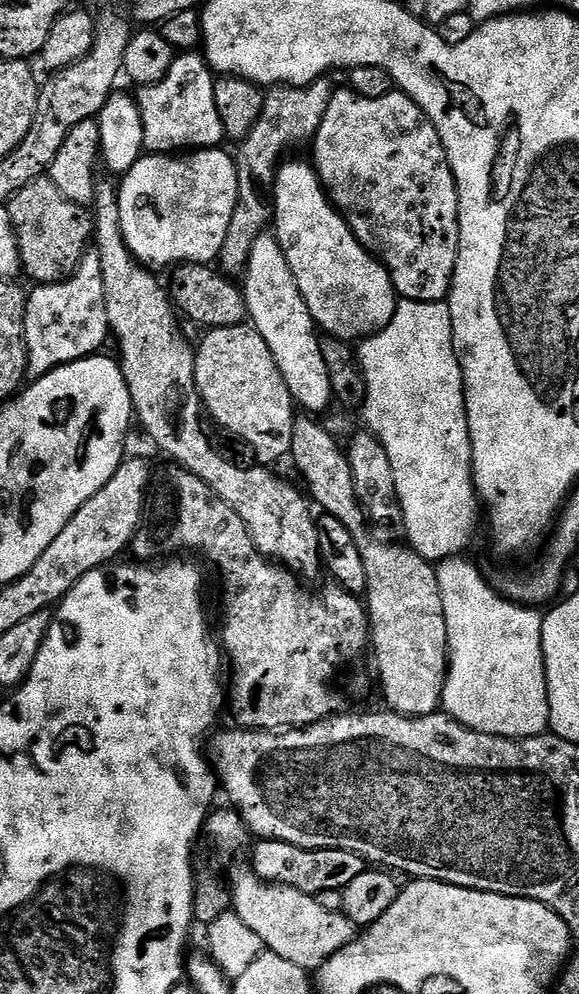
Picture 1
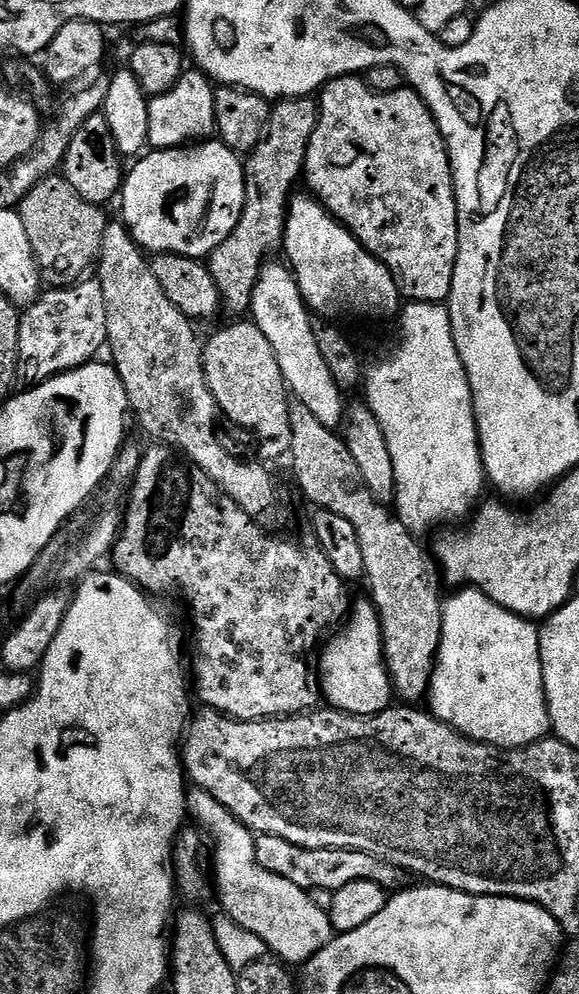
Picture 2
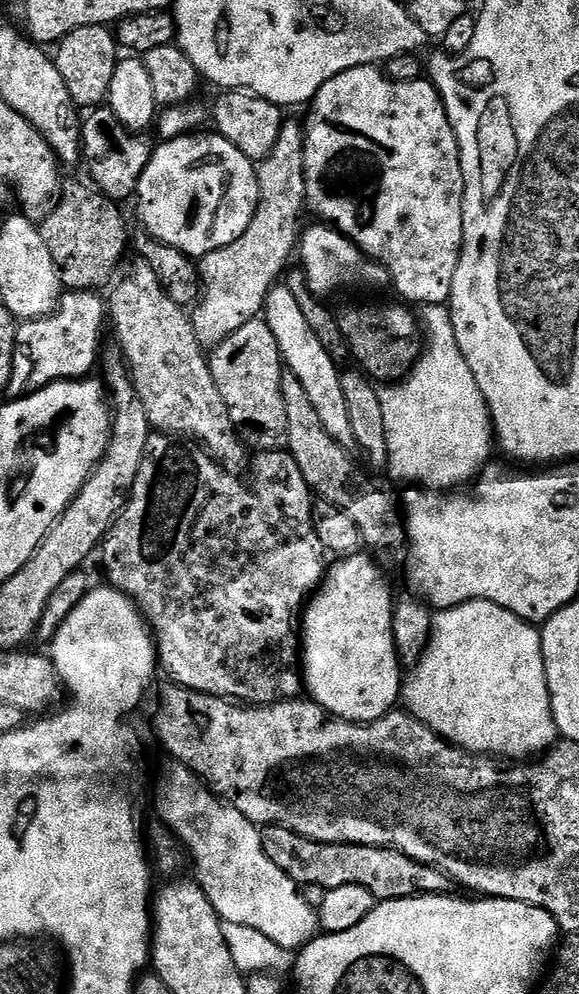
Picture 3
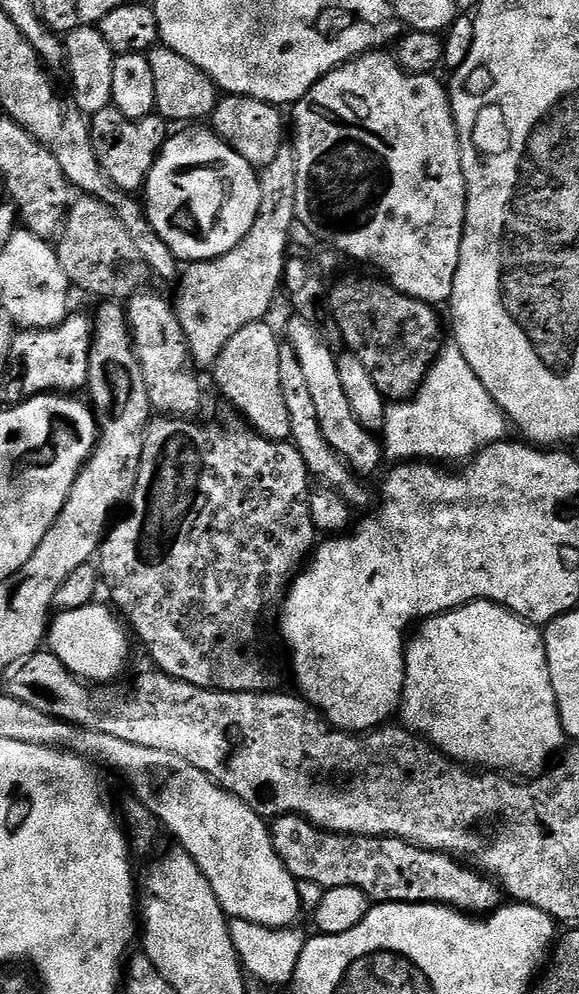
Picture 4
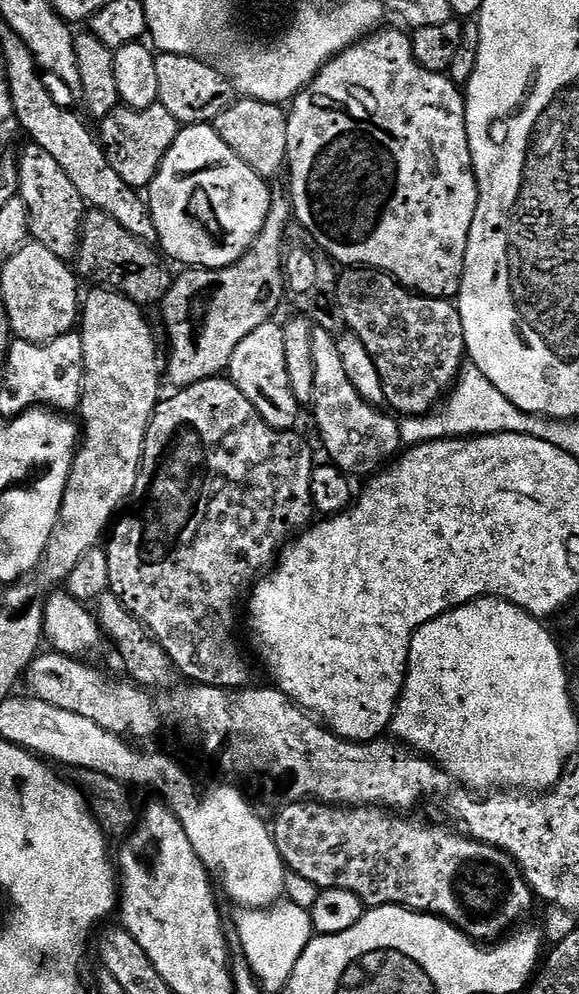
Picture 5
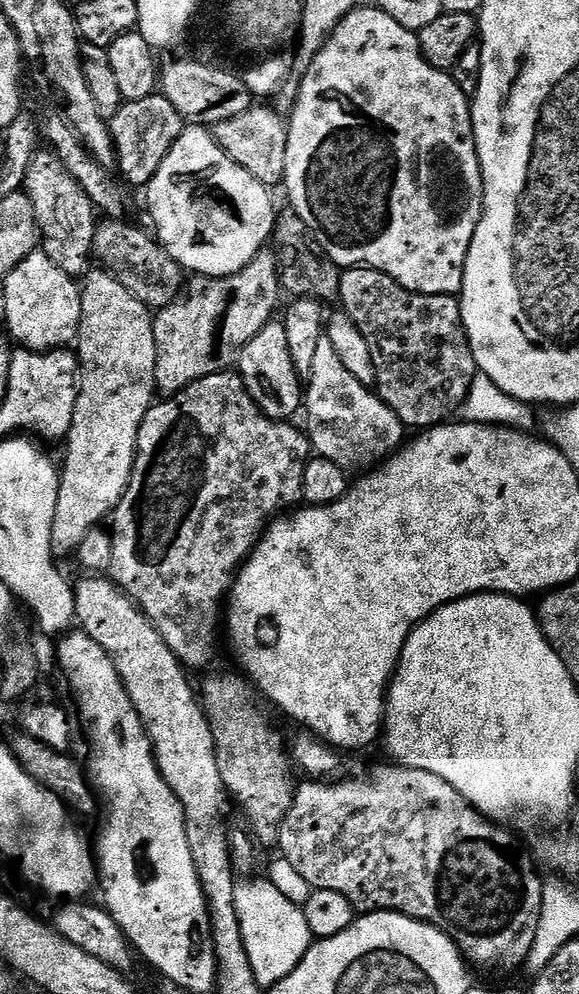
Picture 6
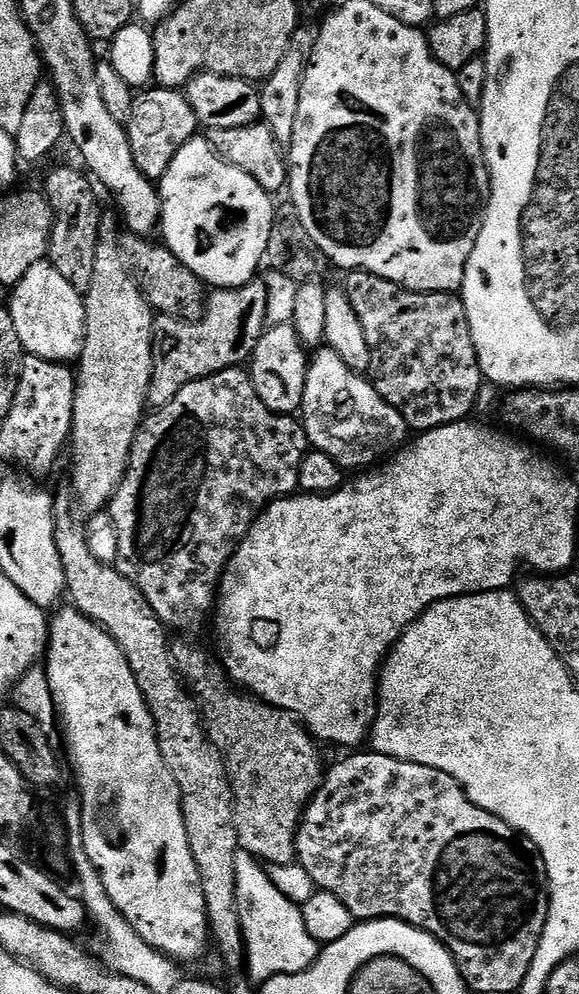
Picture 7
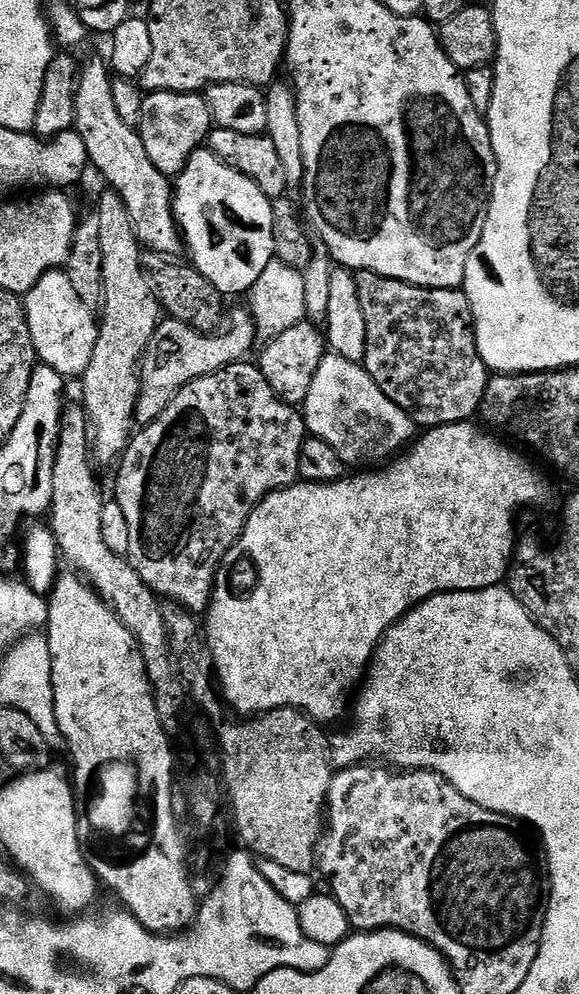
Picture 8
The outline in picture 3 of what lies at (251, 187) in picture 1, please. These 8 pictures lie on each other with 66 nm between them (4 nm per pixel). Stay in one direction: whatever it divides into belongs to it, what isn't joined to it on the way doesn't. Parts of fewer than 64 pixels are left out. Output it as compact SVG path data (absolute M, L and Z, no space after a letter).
M292 118L285 119L282 130L278 134L278 144L265 160L259 161L256 169L258 178L258 206L254 210L254 218L250 226L230 246L222 246L213 252L207 252L199 257L198 271L200 274L201 293L198 303L191 309L190 319L194 334L198 338L201 348L211 350L218 347L234 330L242 330L246 322L257 319L263 313L264 303L268 301L268 291L277 287L280 275L288 264L288 259L293 259L298 248L298 227L300 211L305 211L304 203L304 129L301 121Z

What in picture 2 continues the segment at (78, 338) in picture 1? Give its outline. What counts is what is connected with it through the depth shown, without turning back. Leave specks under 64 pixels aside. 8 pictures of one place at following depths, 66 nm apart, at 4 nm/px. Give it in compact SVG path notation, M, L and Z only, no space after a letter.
M84 278L75 284L56 286L53 292L45 291L23 309L18 330L18 380L21 385L35 386L43 384L51 376L61 376L83 364L91 364L101 351L105 351L108 335L106 334L106 298L102 298L102 286L99 279Z

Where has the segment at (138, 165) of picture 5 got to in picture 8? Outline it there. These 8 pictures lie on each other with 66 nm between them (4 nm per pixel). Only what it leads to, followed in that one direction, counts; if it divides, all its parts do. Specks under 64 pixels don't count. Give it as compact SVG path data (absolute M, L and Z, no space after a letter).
M150 92L142 102L138 131L146 148L146 158L169 178L179 176L188 159L205 147L213 127L207 99L195 92Z

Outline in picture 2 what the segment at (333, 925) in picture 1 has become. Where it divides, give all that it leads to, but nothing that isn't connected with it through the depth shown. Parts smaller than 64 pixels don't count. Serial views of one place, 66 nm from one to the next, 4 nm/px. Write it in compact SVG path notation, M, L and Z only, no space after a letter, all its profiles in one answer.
M193 787L186 796L186 812L191 819L193 816L197 820L195 823L205 833L208 831L212 835L212 840L216 843L216 880L214 879L214 886L217 899L220 898L225 910L224 914L231 921L260 937L267 949L271 953L276 952L277 954L274 954L288 966L307 964L310 957L318 954L318 950L325 948L334 939L331 915L325 909L319 908L305 889L294 886L294 882L287 881L281 875L272 874L270 870L261 866L256 853L256 836L241 820L234 818L234 814L230 814L230 810L226 810L226 806L222 806L203 788Z

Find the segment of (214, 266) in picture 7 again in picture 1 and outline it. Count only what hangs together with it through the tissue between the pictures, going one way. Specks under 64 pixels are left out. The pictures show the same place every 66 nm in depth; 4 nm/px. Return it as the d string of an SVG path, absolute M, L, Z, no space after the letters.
M223 147L202 148L187 154L145 154L129 172L123 173L118 184L122 234L129 250L149 270L167 269L182 264L211 265L219 257L226 230L234 218L238 202L238 170L236 161L224 153Z

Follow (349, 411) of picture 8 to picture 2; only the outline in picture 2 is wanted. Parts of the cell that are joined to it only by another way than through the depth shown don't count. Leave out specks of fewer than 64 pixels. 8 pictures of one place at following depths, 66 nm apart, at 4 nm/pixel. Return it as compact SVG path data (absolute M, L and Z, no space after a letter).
M284 262L272 263L265 263L264 269L260 271L252 295L251 319L260 327L262 334L266 334L270 346L274 346L274 354L289 393L309 408L318 417L318 422L322 422L322 426L339 429L346 420L345 393L334 382L330 366L326 366L318 350L318 342L314 342L313 317L298 290L298 282L292 275L291 267Z

